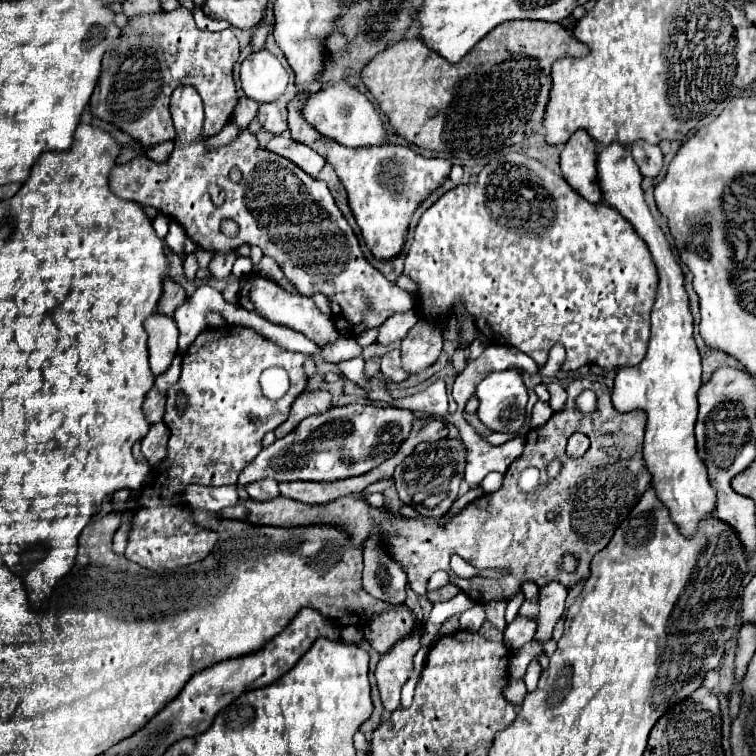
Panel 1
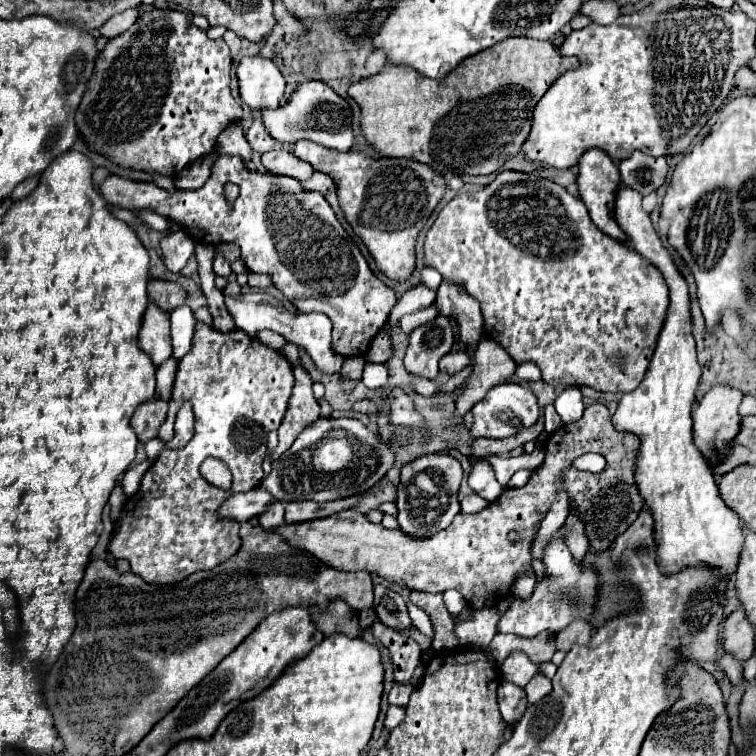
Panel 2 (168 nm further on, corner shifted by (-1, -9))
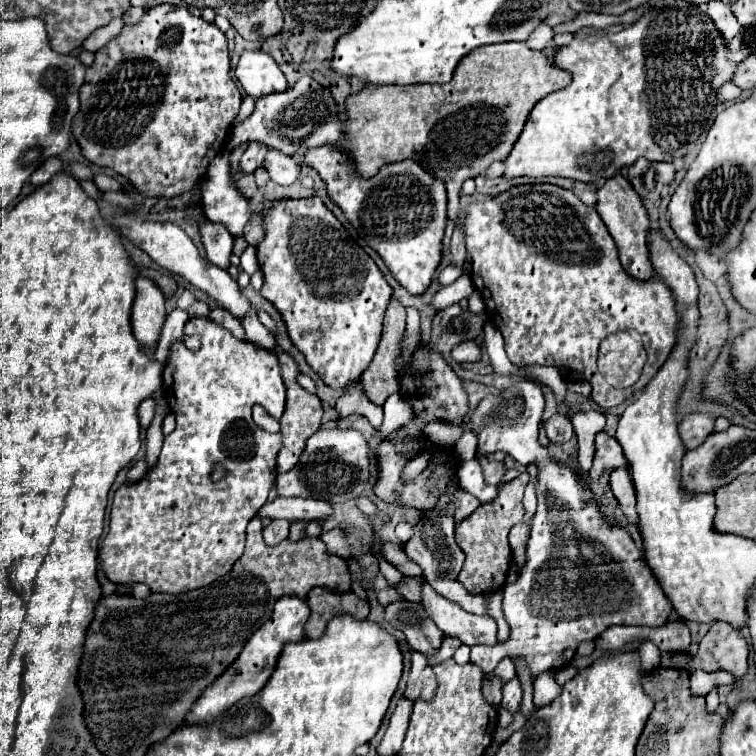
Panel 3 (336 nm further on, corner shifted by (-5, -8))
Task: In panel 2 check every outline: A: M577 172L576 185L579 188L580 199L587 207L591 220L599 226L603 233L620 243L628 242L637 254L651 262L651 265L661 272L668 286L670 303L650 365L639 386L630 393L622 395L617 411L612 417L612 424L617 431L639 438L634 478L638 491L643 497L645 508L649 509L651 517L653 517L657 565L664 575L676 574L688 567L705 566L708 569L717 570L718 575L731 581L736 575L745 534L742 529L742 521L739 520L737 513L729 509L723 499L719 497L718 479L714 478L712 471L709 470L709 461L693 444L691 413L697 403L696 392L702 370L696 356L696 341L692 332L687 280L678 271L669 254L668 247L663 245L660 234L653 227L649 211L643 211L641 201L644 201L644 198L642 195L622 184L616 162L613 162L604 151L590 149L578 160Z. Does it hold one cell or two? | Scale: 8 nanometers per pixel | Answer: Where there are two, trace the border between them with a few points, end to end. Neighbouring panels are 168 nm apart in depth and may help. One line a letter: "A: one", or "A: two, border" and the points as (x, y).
A: two, border (621, 183), (617, 188), (613, 202), (614, 217), (615, 222), (628, 241)

